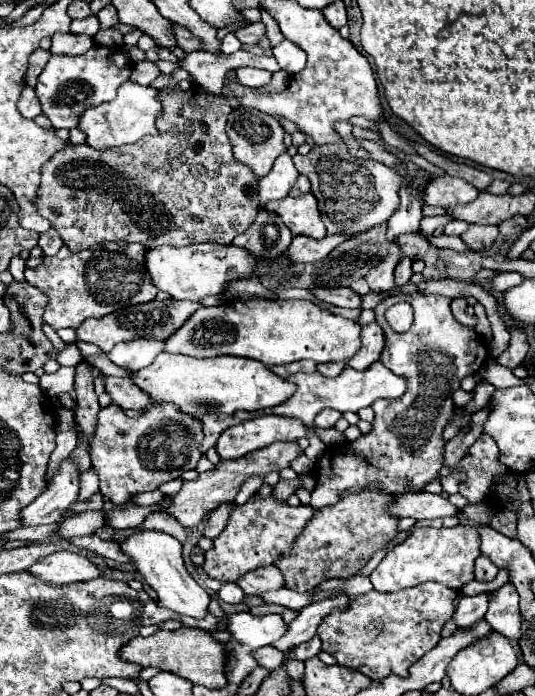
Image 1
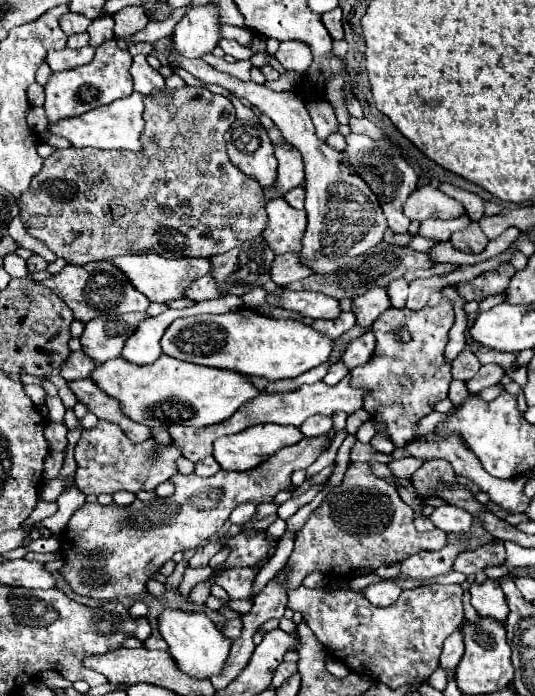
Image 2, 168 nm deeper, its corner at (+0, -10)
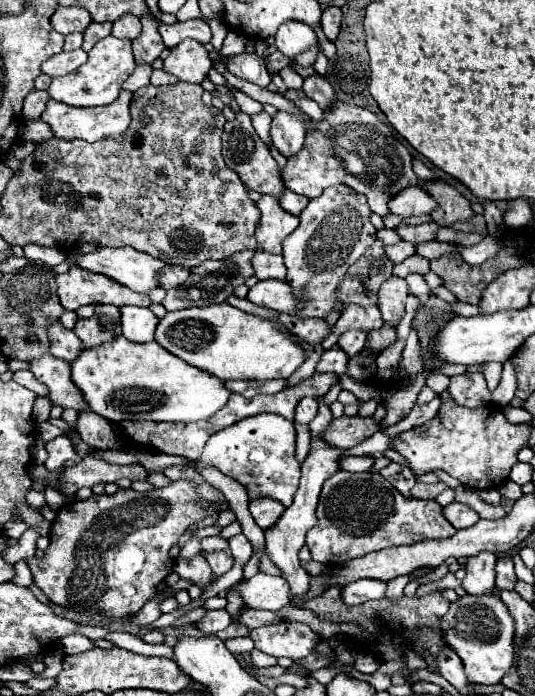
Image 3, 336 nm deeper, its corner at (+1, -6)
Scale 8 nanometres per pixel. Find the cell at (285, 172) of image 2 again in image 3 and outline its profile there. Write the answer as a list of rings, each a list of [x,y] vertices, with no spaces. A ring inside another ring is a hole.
[[[277,112],[271,122],[271,142],[285,158],[295,156],[305,142],[303,120],[289,112]]]

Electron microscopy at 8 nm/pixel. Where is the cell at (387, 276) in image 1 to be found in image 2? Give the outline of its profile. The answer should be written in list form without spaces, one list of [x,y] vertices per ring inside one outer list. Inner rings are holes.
[[[370,288],[366,294],[360,294],[352,300],[352,312],[356,316],[356,324],[366,328],[372,326],[382,312],[390,308],[390,300],[386,288]]]

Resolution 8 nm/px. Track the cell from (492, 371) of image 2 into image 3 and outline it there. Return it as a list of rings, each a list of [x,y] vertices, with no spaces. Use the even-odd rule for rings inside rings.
[[[465,372],[465,374],[453,376],[447,390],[461,406],[467,406],[467,408],[485,406],[491,402],[491,392],[481,372]]]

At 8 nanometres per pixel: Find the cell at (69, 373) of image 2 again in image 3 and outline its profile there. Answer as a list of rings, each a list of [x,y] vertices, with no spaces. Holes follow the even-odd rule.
[[[61,324],[49,328],[49,340],[51,340],[51,354],[67,362],[75,362],[83,350],[81,340],[75,336],[75,332],[63,328]]]

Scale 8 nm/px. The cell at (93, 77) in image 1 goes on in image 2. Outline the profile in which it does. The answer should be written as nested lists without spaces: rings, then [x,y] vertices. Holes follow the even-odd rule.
[[[110,40],[110,42],[104,42],[102,46],[96,48],[94,60],[90,64],[78,66],[74,70],[52,74],[46,88],[44,88],[44,92],[46,92],[44,110],[48,114],[48,120],[58,122],[62,118],[82,116],[82,114],[86,114],[102,104],[110,104],[118,98],[130,96],[132,94],[130,64],[132,64],[130,52],[118,48],[116,40]]]

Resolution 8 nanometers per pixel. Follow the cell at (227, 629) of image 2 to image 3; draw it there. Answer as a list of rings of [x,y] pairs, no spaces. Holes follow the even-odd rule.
[[[209,610],[201,622],[199,628],[203,630],[203,634],[215,634],[219,630],[225,630],[231,624],[231,616],[227,610]]]

